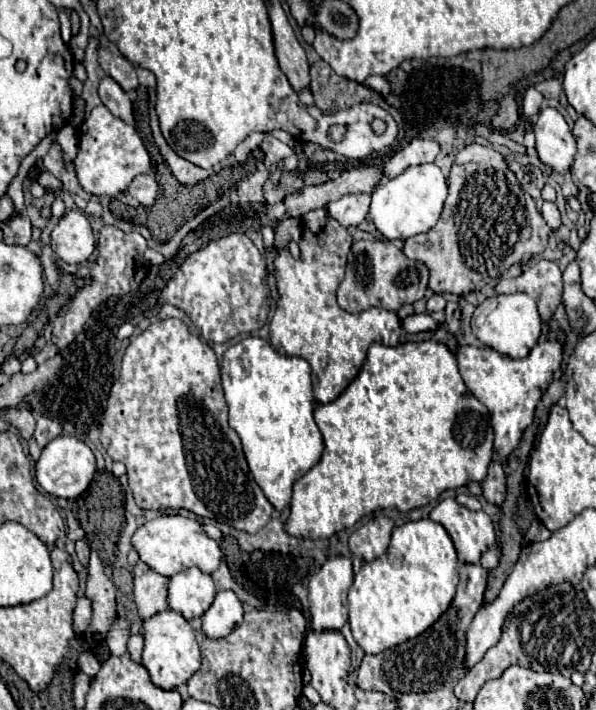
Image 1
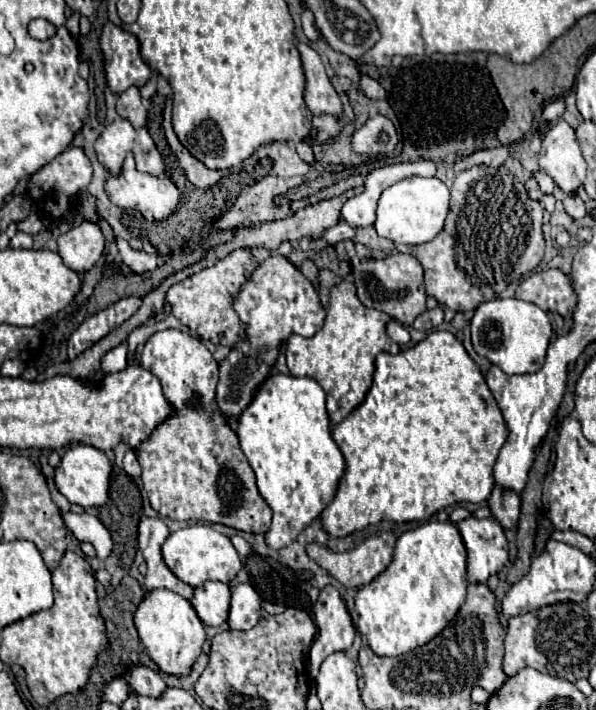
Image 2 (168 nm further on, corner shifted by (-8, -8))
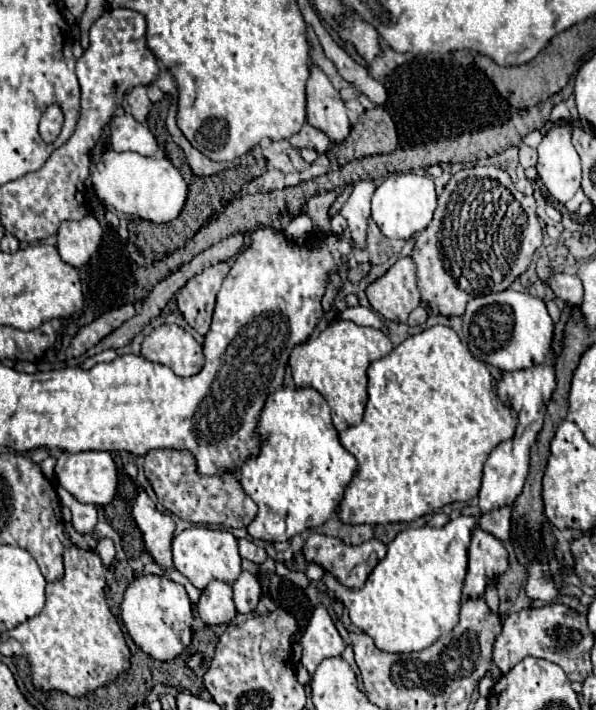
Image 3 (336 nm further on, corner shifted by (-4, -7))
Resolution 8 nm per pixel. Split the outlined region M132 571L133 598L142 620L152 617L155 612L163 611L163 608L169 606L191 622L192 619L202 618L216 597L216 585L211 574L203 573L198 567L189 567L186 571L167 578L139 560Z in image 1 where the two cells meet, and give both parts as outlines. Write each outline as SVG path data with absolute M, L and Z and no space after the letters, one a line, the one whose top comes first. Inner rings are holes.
M138 561L132 570L133 598L142 620L168 607L170 578L153 571L147 563Z
M189 567L170 577L168 606L178 611L189 622L209 610L216 597L216 585L211 574L198 567Z

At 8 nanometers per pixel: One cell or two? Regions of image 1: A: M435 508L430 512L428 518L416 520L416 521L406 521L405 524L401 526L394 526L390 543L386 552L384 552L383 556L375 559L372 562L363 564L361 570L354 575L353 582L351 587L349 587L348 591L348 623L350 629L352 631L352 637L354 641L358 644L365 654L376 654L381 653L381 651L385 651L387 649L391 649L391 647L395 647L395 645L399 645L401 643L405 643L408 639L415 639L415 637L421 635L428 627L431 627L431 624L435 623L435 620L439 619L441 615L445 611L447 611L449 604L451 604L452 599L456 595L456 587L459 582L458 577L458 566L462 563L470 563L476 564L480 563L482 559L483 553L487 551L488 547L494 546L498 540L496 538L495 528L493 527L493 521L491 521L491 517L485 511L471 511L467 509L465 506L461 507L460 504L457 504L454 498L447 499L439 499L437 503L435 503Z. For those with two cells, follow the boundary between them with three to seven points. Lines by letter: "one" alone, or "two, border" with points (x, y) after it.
A: two, border (428, 518), (436, 520), (449, 535), (459, 563)

